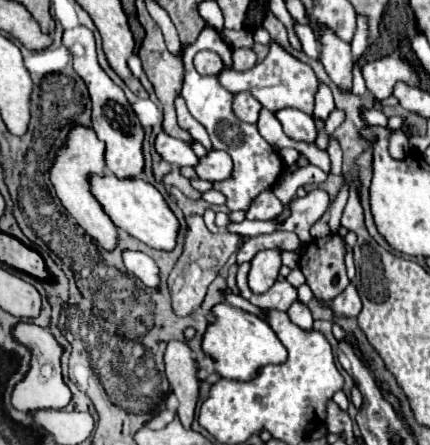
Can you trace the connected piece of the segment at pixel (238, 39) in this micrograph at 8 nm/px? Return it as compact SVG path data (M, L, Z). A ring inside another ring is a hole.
M222 30L220 32L222 40L226 40L226 44L230 44L232 48L252 48L254 40L252 40L252 32L248 30Z

